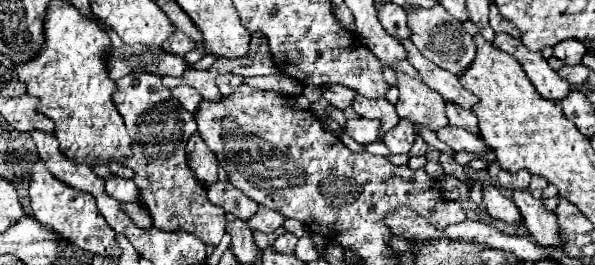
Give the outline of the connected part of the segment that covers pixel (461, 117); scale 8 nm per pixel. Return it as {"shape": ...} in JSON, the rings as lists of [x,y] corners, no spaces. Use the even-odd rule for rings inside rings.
{"shape":[[[446,104],[446,114],[448,114],[448,120],[452,126],[462,126],[464,130],[480,136],[480,130],[478,130],[478,118],[474,112],[470,110],[464,110],[460,106],[454,106],[454,104]]]}

